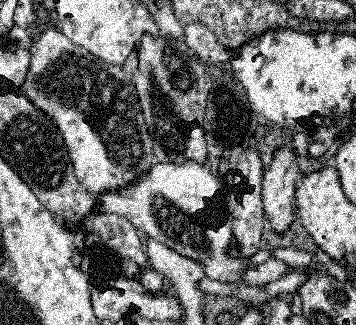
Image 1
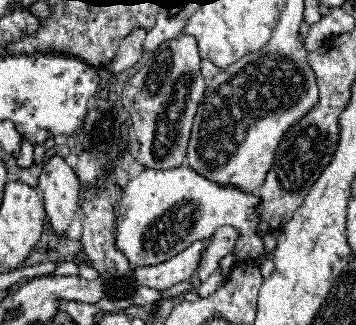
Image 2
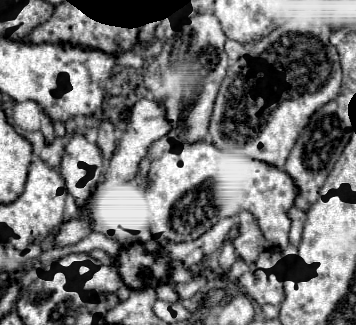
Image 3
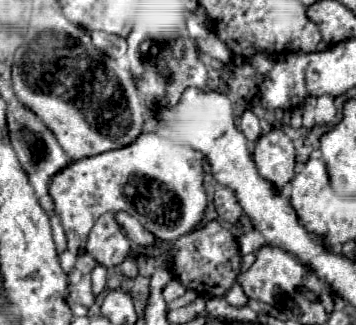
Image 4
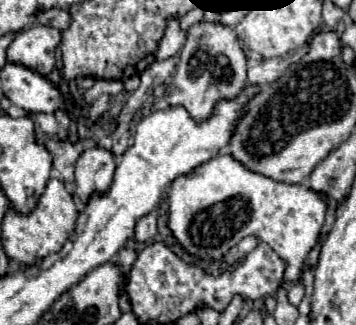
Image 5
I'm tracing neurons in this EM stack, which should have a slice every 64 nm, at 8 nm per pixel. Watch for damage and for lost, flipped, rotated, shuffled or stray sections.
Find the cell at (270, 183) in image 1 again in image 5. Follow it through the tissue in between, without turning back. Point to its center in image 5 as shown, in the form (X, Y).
(96, 168)

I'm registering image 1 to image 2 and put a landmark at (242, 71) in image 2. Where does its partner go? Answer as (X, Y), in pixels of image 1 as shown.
(91, 64)

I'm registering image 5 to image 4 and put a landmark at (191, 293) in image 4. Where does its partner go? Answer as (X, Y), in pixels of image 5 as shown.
(174, 319)

